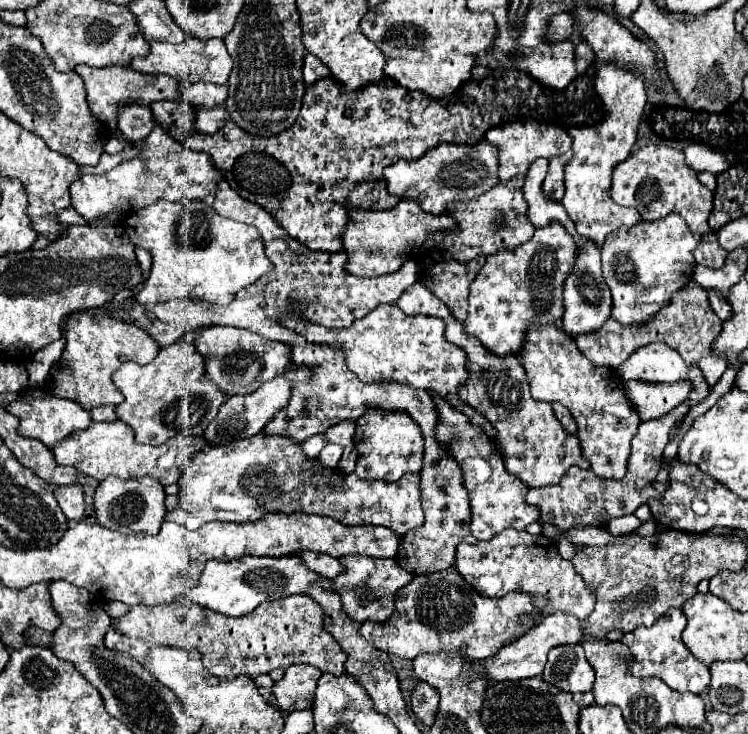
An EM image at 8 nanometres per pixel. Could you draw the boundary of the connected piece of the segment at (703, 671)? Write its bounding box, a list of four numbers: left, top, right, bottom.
[622,607,710,695]

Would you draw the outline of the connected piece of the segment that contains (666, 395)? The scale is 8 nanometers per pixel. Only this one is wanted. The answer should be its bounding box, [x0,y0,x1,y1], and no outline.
[626,381,692,421]

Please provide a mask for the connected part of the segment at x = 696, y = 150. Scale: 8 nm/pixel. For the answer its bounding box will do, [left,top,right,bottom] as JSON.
[684,143,732,173]

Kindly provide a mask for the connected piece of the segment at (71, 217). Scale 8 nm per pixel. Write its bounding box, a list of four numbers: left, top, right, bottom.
[56,207,84,225]

